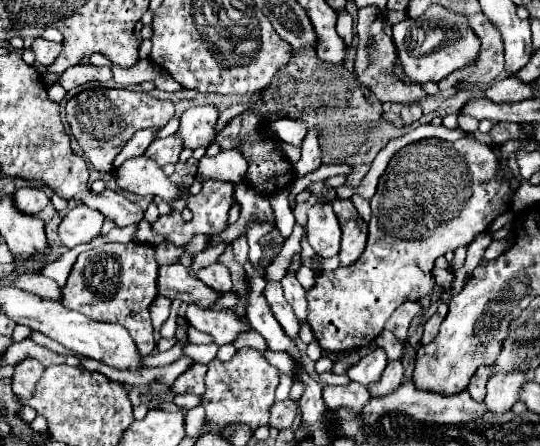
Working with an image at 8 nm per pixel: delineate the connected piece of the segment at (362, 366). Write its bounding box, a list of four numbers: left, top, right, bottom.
[348,348,388,386]

